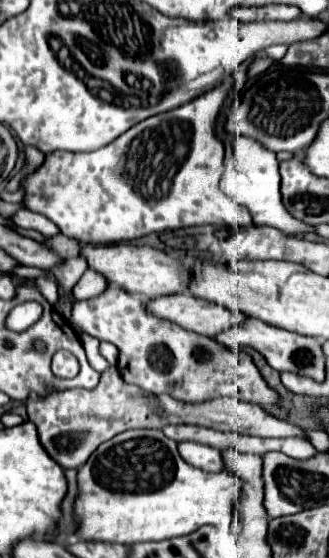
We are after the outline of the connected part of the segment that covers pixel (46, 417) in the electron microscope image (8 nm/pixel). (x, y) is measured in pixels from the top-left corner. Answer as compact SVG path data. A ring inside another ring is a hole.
M111 366L101 374L101 382L93 390L71 388L65 392L55 392L49 396L29 394L27 398L27 414L29 420L39 430L39 440L47 454L63 468L79 468L87 462L87 458L97 450L99 444L111 440L113 436L135 430L135 428L153 428L161 430L169 424L195 424L213 428L219 432L237 432L247 436L261 438L285 438L285 436L303 436L303 430L271 416L261 406L243 402L233 396L215 398L199 404L179 402L169 394L153 396L153 394L131 394L131 384L123 382L117 368Z

